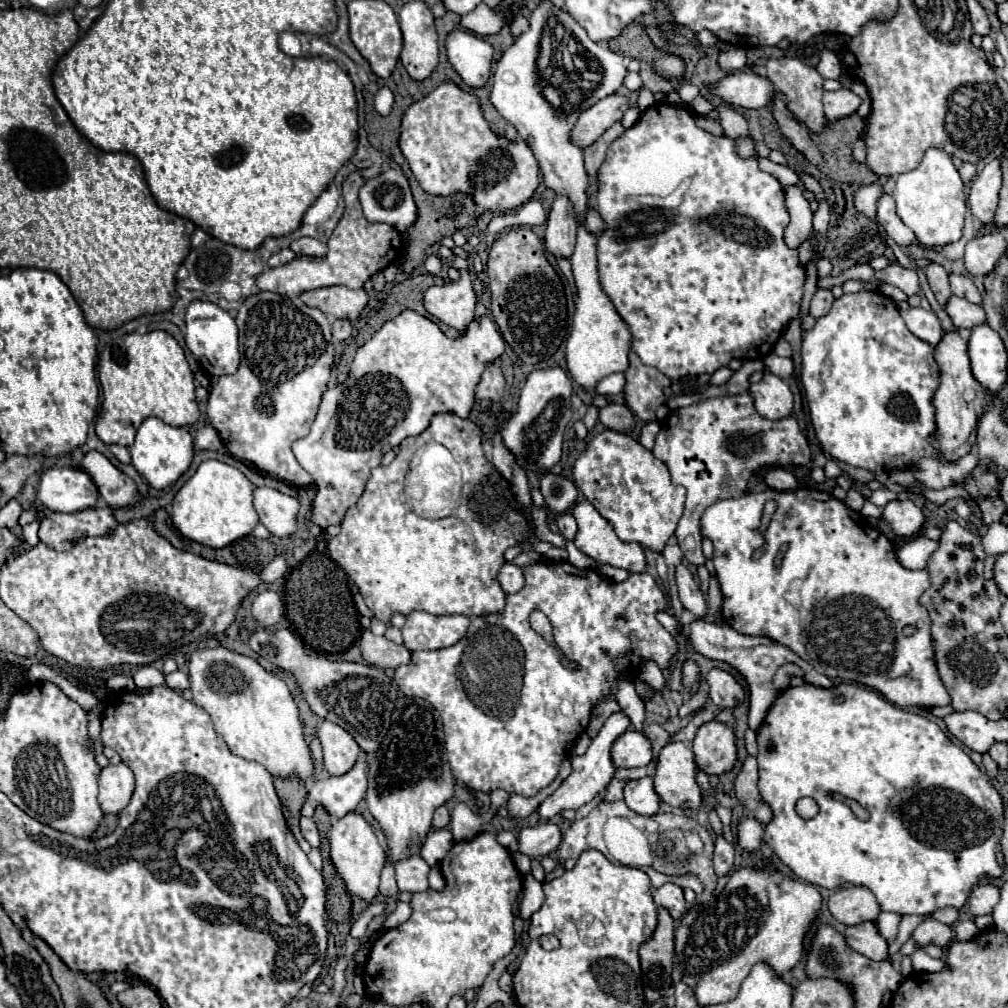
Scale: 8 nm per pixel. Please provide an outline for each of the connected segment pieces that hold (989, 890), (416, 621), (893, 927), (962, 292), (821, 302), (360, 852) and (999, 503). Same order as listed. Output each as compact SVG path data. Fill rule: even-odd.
M981 880L971 896L969 896L969 910L973 916L979 914L991 914L993 906L999 902L999 888L991 880Z
M411 612L403 626L407 650L439 650L459 642L469 628L467 616L433 616L427 612Z
M881 912L881 914L879 914L879 918L877 918L877 928L879 928L879 934L881 934L887 942L893 942L893 938L897 938L899 920L901 920L901 916L899 916L899 914L893 914L893 912Z
M949 274L949 282L951 282L951 292L955 296L961 296L961 298L975 302L975 304L981 304L981 294L979 294L977 286L971 282L971 278Z
M819 288L817 292L815 292L815 296L813 296L813 300L811 300L811 316L815 316L815 318L821 318L821 316L825 316L827 312L829 312L829 308L831 308L831 304L833 304L833 294L831 294L831 290L823 290L823 288Z
M345 816L337 820L337 826L333 826L329 832L329 856L351 896L365 902L373 902L373 898L377 898L379 874L385 866L385 850L379 846L369 822L363 816Z
M987 496L987 498L977 500L977 504L981 508L981 520L983 520L983 526L979 528L979 534L985 536L987 530L989 530L989 526L993 522L999 522L1001 516L1007 512L1007 504L1005 504L1005 500L1001 496L995 496L995 498Z

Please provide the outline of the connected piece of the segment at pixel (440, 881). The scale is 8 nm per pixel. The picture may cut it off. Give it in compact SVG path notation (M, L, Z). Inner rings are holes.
M434 866L431 868L428 880L429 887L436 891L441 891L445 886L445 881L439 867Z

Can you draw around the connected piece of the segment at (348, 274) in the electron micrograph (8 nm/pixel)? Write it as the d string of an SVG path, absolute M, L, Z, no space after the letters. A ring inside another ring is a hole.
M351 172L343 180L343 200L345 200L345 212L339 224L335 226L331 238L329 238L329 252L323 258L311 258L311 256L297 256L291 262L279 266L279 268L267 268L257 276L257 288L269 290L287 298L297 298L301 292L323 288L323 286L335 286L343 284L347 288L363 288L363 284L375 274L385 270L391 262L395 262L401 256L401 236L399 232L389 224L369 222L363 216L361 202L359 202L359 188L363 186L363 178L359 172Z

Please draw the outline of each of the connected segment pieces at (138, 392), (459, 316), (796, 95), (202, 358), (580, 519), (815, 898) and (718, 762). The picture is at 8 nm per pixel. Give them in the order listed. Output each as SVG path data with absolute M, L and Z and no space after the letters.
M163 330L147 334L133 332L109 342L99 356L97 370L103 404L95 422L95 434L105 444L131 446L136 430L149 416L157 416L163 422L195 422L199 418L193 374L183 356L183 348Z
M459 270L461 278L445 286L431 286L425 292L425 310L447 326L457 328L461 334L473 320L475 294L469 282L469 272Z
M777 58L767 62L767 78L773 82L775 90L785 94L787 98L787 110L801 122L805 124L813 134L821 134L827 126L827 120L823 116L823 104L821 104L821 94L823 94L823 78L817 74L813 66L803 64L797 58Z
M191 302L185 314L185 324L187 324L187 332L185 332L185 344L187 348L193 352L193 356L201 362L203 370L209 376L225 376L225 374L233 374L239 366L239 350L237 350L237 324L235 320L221 310L219 306L211 304L211 302Z
M587 500L585 502L577 502L573 506L571 514L577 520L577 536L575 536L577 550L581 550L585 556L593 558L599 564L611 564L611 566L623 568L627 572L633 572L633 574L645 572L645 554L643 554L643 548L637 542L629 542L629 544L621 542L617 538L617 534L613 532L613 528L609 526L609 522Z
M739 868L733 872L713 906L693 904L679 922L675 930L675 976L693 988L699 1006L713 1006L733 1000L739 994L741 982L757 962L769 962L773 972L783 976L799 964L803 954L803 936L809 924L815 920L819 906L821 894L811 884L793 882L769 870Z
M715 720L703 724L693 738L693 754L697 768L705 774L729 772L737 760L733 730Z

